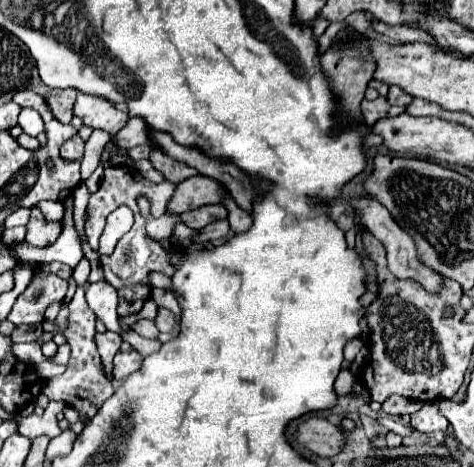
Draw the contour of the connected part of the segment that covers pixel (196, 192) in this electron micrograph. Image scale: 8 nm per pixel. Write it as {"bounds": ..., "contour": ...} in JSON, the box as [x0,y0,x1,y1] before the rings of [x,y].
{"bounds":[167,175,225,215],"contour":[[[195,175],[177,185],[171,201],[167,203],[167,213],[181,215],[185,211],[191,211],[203,205],[221,203],[223,197],[225,197],[225,189],[219,187],[219,183],[215,183],[209,177]]]}

